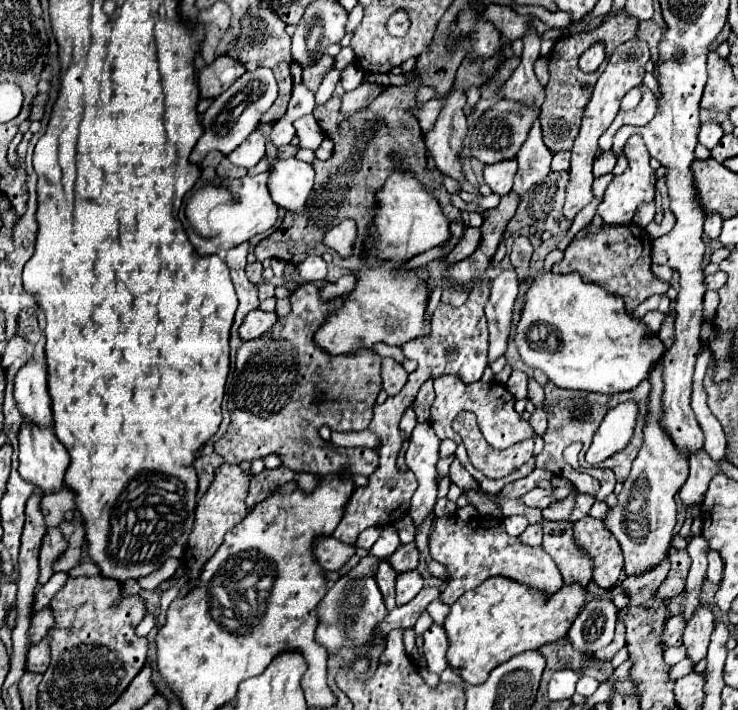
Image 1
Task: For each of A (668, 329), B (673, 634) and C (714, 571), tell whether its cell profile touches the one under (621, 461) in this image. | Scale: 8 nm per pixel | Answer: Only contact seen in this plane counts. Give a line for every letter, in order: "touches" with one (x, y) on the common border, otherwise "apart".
A: apart
B: apart
C: apart

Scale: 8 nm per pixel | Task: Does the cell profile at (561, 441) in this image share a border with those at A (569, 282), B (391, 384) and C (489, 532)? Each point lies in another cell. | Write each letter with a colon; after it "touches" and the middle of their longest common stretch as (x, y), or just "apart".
A: touches (589, 391)
B: apart
C: apart

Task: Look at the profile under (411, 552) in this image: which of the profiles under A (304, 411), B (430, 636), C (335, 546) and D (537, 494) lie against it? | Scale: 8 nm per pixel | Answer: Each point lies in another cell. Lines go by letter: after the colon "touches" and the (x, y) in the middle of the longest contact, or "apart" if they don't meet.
A: apart
B: apart
C: apart
D: apart

